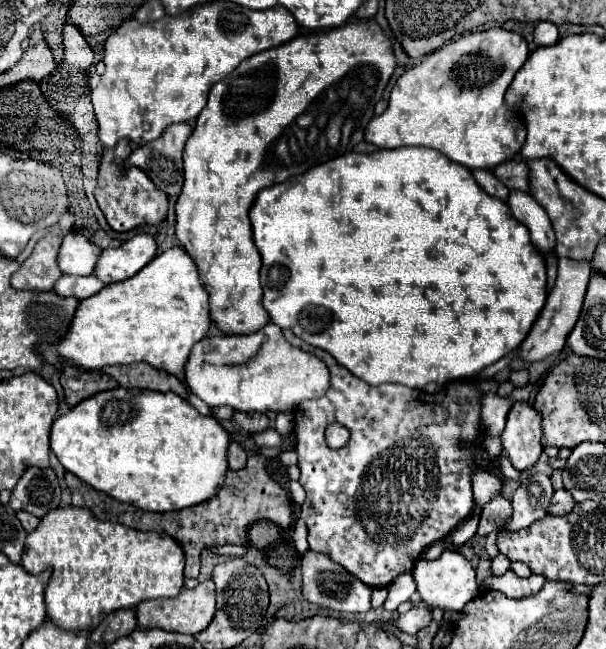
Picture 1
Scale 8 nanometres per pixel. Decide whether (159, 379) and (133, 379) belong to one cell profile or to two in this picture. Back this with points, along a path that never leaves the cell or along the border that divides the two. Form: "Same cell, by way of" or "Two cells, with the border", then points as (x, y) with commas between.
Same cell, by way of (146, 378)

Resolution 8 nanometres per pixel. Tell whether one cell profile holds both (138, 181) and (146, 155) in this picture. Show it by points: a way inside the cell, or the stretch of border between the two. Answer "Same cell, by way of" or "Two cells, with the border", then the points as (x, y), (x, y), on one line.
Two cells, with the border (123, 162), (126, 169), (130, 167), (141, 169), (159, 190), (162, 190), (169, 196)

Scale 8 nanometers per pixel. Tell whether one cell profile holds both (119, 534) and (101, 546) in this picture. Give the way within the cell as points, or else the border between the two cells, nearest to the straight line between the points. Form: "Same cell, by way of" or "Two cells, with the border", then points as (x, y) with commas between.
Same cell, by way of (102, 546)

